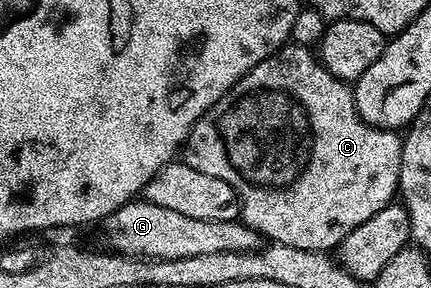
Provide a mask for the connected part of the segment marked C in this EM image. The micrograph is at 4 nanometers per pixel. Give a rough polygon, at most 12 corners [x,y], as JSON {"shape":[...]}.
{"shape":[[307,46],[182,154],[261,239],[332,252],[393,205],[402,138]]}

